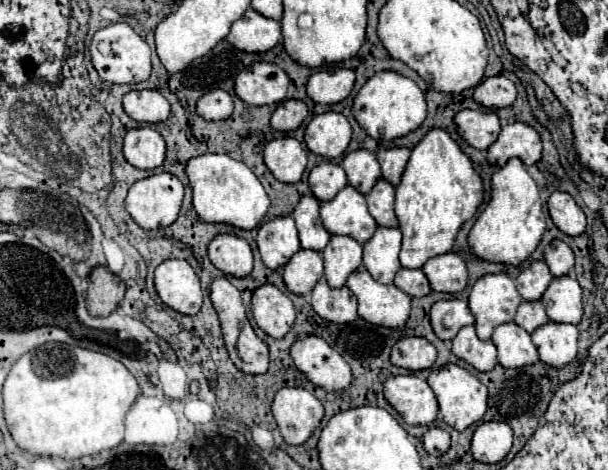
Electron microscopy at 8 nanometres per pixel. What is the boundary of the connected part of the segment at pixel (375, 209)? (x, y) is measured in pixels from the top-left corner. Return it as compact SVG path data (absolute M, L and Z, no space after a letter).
M379 179L373 187L373 191L369 191L369 195L367 195L369 213L373 215L377 225L383 225L383 227L397 225L393 203L395 203L395 187L391 183L387 183L385 179Z

